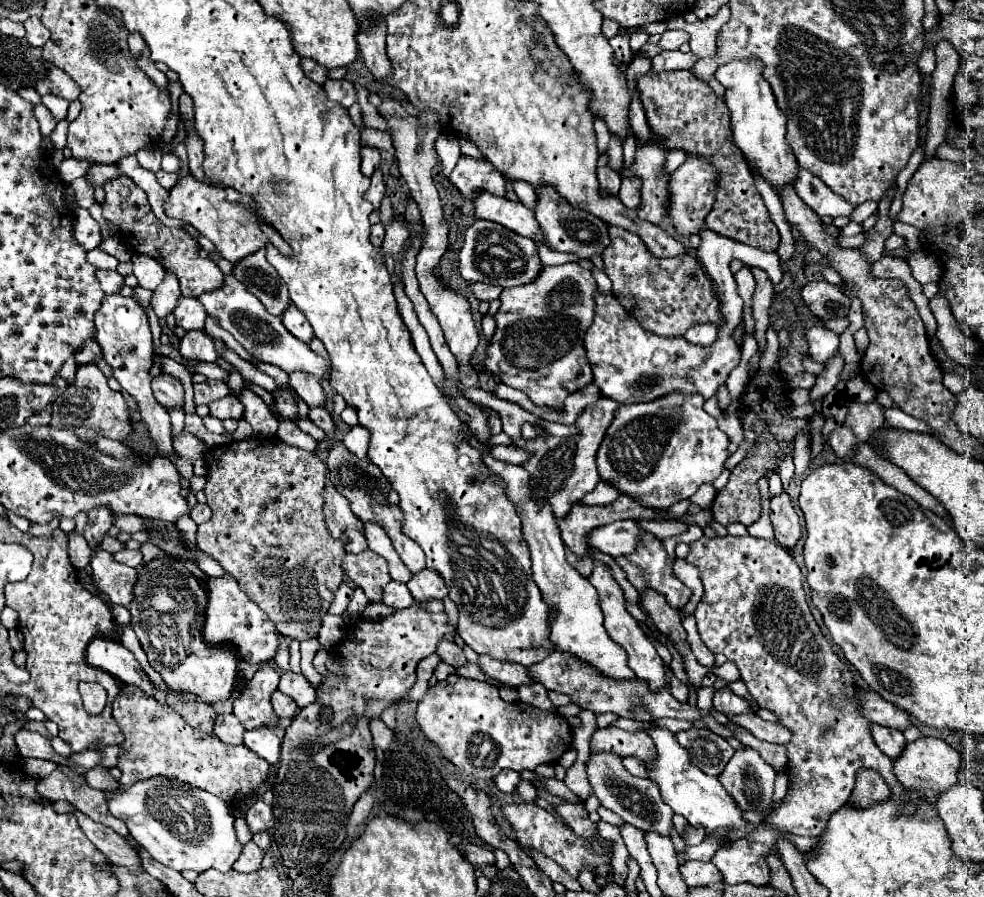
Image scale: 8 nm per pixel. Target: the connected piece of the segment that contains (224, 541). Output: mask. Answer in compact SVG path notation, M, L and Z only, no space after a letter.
M242 439L242 441L232 441L228 445L220 445L220 447L212 447L208 449L208 455L206 455L206 463L208 463L208 475L206 475L206 487L204 487L204 493L206 493L206 499L208 499L208 505L212 509L212 519L202 523L198 527L198 533L196 533L196 541L198 541L198 547L210 555L212 559L216 559L232 577L236 577L240 581L240 585L244 585L244 591L252 593L252 601L258 603L258 607L272 619L272 623L276 625L276 629L292 639L298 639L298 641L304 641L304 639L310 639L310 637L316 637L320 625L322 625L322 617L326 615L332 599L334 599L334 591L338 589L338 585L342 583L342 561L346 557L346 551L344 551L344 545L340 545L340 541L336 541L332 537L332 533L328 533L328 527L324 525L324 485L326 485L326 465L316 457L316 455L310 455L298 447L292 447L288 443L282 443L282 441L268 441L268 439Z

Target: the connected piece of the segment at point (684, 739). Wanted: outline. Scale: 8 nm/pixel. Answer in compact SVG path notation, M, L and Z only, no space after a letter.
M692 727L688 731L678 731L676 739L688 751L692 763L708 775L720 775L734 753L730 743L710 729Z

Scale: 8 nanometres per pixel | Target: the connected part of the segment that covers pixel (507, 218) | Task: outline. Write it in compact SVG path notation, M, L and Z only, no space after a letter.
M488 191L476 193L472 201L476 207L478 219L500 223L514 233L542 241L542 231L538 227L534 213L526 209L520 201L510 201L508 197L496 197L494 193L488 193Z

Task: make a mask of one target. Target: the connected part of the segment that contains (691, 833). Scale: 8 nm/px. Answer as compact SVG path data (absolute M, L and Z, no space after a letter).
M690 827L682 837L684 837L686 845L700 845L706 835L704 835L704 829L700 829L700 827L694 827L694 829L692 829L692 827Z

